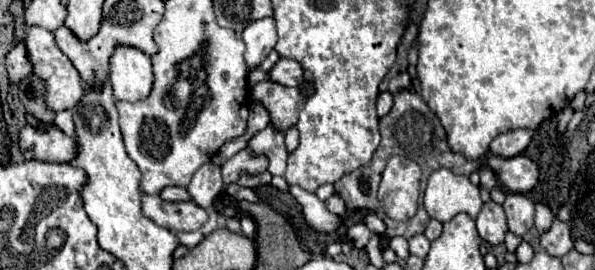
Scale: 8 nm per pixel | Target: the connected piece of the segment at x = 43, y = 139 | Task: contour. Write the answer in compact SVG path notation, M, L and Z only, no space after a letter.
M27 124L19 134L19 144L27 160L65 164L77 156L77 140L59 128L33 128Z

